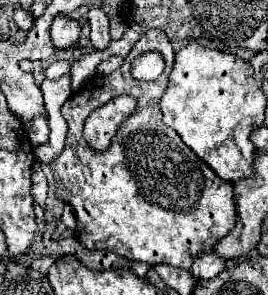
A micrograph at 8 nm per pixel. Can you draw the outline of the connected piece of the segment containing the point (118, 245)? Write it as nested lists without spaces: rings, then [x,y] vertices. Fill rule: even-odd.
[[[150,29],[134,45],[133,51],[125,57],[123,65],[115,73],[93,77],[81,87],[81,91],[71,95],[61,107],[61,115],[67,119],[69,133],[63,153],[57,161],[53,161],[53,173],[57,179],[57,197],[61,187],[67,195],[65,201],[73,207],[77,217],[77,237],[87,249],[107,249],[131,261],[145,261],[149,265],[167,263],[173,267],[189,269],[199,255],[211,251],[213,245],[235,227],[235,203],[233,185],[219,179],[209,169],[209,165],[201,161],[161,119],[159,101],[167,89],[174,61],[175,53],[167,35],[160,29]],[[148,51],[159,51],[163,57],[167,57],[167,69],[157,81],[139,81],[131,75],[133,59]],[[115,95],[133,95],[137,99],[137,111],[121,125],[115,143],[107,151],[99,153],[91,149],[83,139],[83,123],[93,109],[105,105]]]

